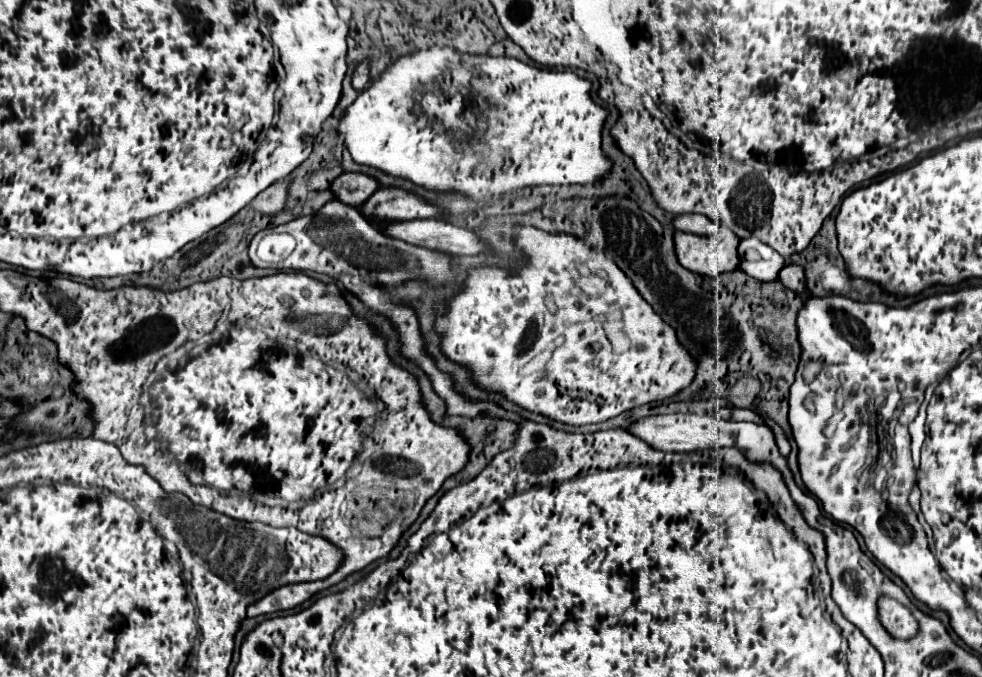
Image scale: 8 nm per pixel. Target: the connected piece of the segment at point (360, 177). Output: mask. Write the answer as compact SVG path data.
M340 174L330 186L334 200L340 200L342 204L354 208L358 208L364 200L368 200L368 196L372 196L376 190L378 190L376 180L364 174Z

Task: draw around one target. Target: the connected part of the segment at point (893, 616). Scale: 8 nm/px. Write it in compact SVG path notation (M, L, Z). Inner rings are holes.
M881 596L880 602L878 602L878 610L880 610L882 624L886 626L886 630L892 636L896 636L896 638L912 638L916 634L918 622L910 614L910 610L900 606L896 600Z

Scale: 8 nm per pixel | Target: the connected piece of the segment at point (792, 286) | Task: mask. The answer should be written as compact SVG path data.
M784 266L782 272L780 272L780 282L784 286L788 286L788 290L796 292L796 294L804 294L808 288L806 288L806 278L804 278L804 270L802 266Z

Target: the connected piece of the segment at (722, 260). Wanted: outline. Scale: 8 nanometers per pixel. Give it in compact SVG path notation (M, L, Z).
M718 226L712 236L696 236L686 232L676 232L676 256L680 264L696 274L716 278L724 272L738 270L740 238L728 228Z

